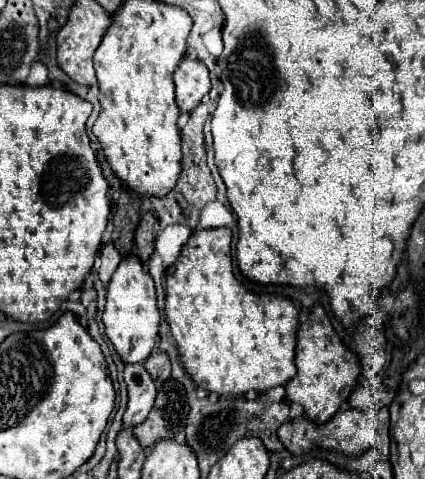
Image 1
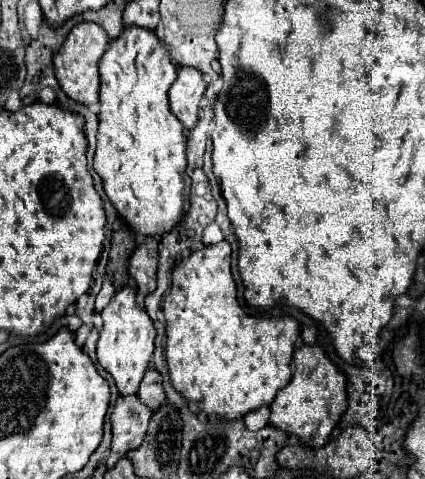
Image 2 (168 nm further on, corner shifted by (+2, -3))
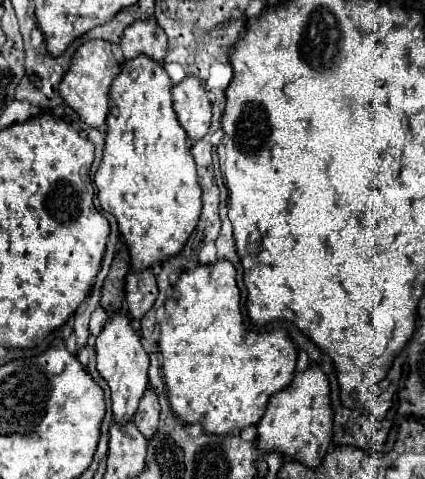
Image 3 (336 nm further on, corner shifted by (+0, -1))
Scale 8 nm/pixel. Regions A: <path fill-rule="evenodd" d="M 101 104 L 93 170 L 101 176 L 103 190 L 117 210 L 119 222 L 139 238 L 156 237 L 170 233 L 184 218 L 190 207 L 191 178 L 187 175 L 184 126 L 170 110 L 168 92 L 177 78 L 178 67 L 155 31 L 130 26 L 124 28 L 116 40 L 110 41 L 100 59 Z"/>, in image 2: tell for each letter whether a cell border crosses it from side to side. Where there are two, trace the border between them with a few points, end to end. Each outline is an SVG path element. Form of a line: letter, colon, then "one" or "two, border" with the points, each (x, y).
A: one

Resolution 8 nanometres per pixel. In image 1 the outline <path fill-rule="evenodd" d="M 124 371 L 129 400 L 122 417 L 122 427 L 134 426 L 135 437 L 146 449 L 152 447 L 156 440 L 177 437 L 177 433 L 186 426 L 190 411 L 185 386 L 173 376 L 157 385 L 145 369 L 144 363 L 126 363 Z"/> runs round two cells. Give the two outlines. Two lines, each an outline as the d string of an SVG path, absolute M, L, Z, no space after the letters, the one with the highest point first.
M126 363L124 380L128 391L126 411L122 427L139 426L152 411L158 393L158 385L151 378L144 363Z
M170 376L158 385L155 403L145 421L134 426L135 437L146 449L152 447L156 440L173 439L186 426L189 411L185 386Z

